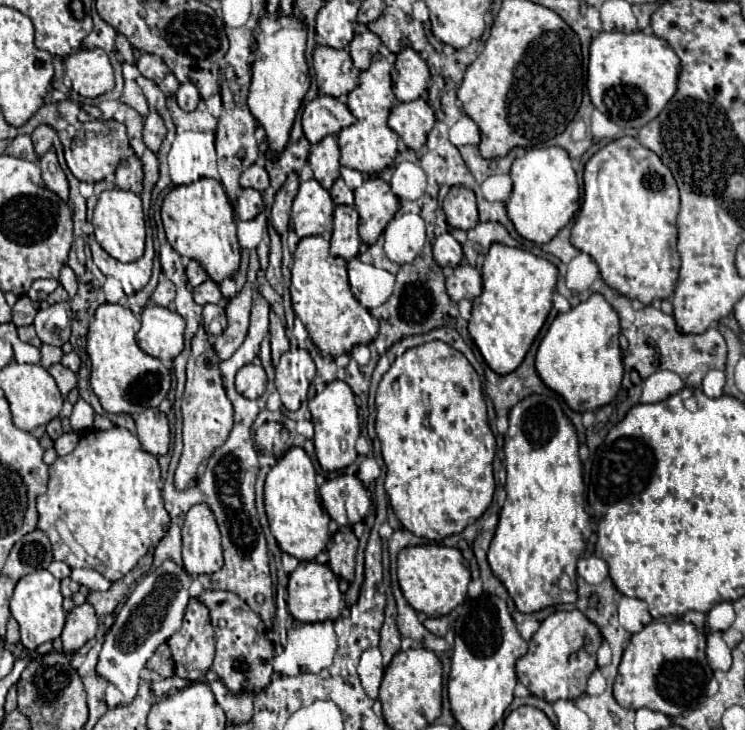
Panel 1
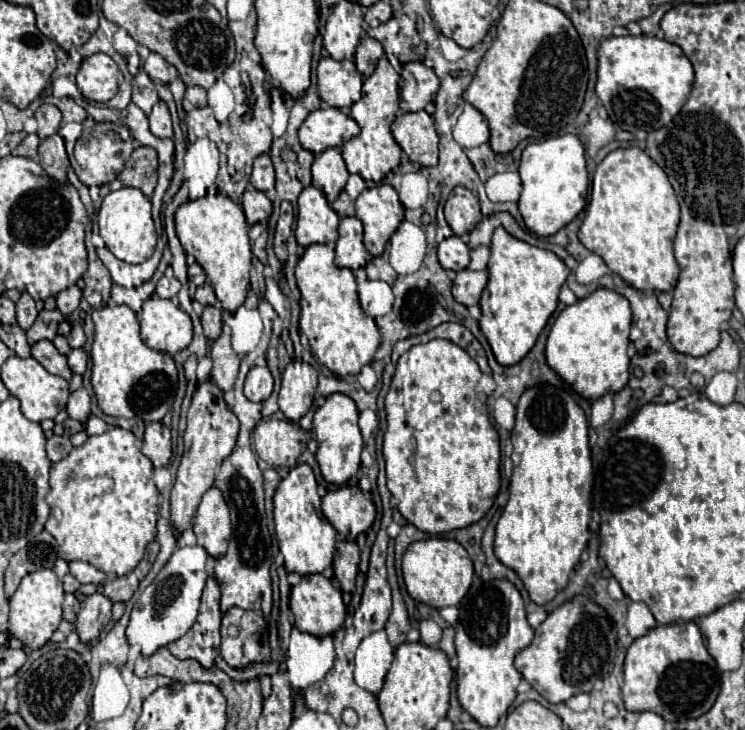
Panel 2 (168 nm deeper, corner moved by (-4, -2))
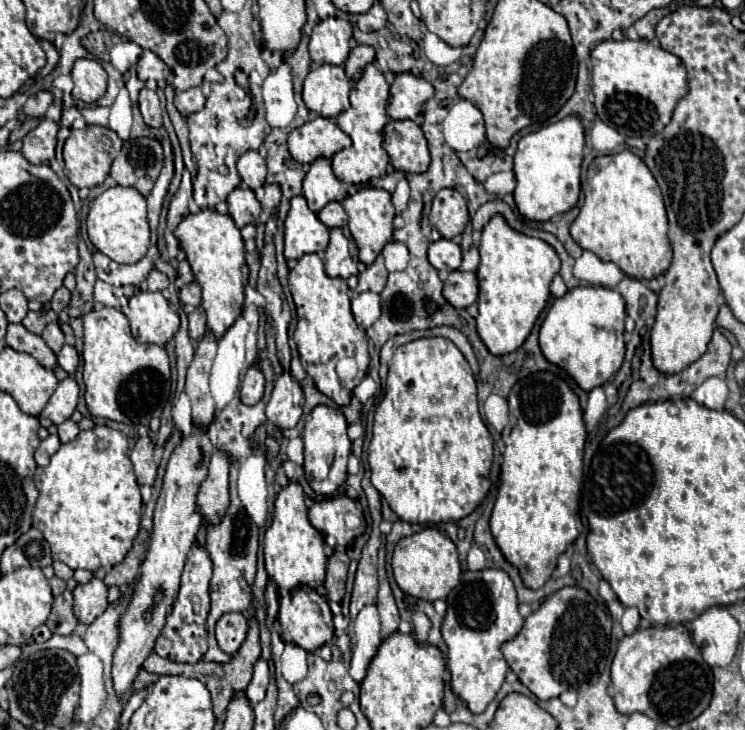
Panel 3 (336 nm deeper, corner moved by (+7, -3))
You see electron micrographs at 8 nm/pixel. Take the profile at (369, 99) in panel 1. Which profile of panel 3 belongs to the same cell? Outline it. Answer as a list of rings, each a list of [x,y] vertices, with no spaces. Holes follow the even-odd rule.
[[[368,64],[364,68],[362,78],[356,82],[356,86],[350,92],[350,104],[352,104],[350,110],[336,116],[336,124],[352,138],[352,146],[334,154],[332,168],[334,168],[336,178],[342,182],[366,184],[372,178],[384,176],[390,162],[388,152],[382,148],[382,128],[388,122],[388,112],[386,112],[388,82],[374,64]]]

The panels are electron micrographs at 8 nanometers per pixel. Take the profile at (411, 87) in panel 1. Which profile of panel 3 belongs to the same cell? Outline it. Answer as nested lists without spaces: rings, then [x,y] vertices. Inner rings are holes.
[[[412,72],[396,74],[396,80],[390,86],[390,104],[388,114],[394,120],[414,120],[428,98],[434,96],[434,88],[422,76],[414,76]]]

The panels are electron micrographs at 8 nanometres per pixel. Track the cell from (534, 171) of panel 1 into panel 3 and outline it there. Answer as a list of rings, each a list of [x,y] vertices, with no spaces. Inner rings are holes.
[[[568,116],[556,124],[544,126],[518,142],[514,154],[516,190],[514,200],[522,218],[530,222],[546,222],[556,214],[564,214],[576,206],[580,196],[580,164],[584,150],[584,128],[578,116]]]

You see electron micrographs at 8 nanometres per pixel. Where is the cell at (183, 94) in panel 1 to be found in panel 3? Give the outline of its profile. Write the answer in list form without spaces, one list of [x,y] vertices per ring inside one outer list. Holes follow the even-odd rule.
[[[190,88],[190,90],[184,90],[184,92],[178,92],[176,98],[174,98],[174,104],[178,108],[178,112],[186,118],[194,112],[200,112],[206,104],[206,98],[202,96],[200,88]]]

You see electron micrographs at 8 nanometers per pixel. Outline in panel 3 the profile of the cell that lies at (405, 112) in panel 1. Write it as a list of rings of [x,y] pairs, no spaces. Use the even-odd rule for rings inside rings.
[[[390,120],[384,126],[384,150],[390,154],[390,162],[400,172],[426,172],[430,166],[430,152],[422,128],[412,120]]]

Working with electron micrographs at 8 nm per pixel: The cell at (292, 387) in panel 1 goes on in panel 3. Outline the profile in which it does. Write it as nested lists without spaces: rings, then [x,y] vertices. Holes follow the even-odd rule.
[[[290,372],[280,374],[274,380],[274,390],[266,406],[268,420],[282,430],[294,428],[302,416],[302,406],[304,406],[304,392],[298,380]]]

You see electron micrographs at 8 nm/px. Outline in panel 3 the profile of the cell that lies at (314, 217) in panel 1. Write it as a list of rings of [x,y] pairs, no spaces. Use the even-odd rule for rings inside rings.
[[[304,196],[292,198],[284,226],[284,256],[296,260],[308,252],[322,256],[328,246],[328,232],[328,226],[308,208]]]

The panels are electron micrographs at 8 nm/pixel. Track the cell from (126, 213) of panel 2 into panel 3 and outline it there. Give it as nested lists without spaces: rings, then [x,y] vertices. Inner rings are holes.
[[[114,186],[102,192],[96,200],[90,204],[88,212],[88,238],[110,260],[120,264],[134,264],[140,258],[144,258],[148,244],[150,244],[150,228],[146,220],[146,198],[134,190],[124,186]]]

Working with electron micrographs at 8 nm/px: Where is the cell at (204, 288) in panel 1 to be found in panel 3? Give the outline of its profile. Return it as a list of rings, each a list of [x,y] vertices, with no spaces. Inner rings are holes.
[[[192,282],[192,284],[186,284],[180,288],[180,302],[190,304],[190,306],[200,306],[202,298],[200,298],[198,282]]]

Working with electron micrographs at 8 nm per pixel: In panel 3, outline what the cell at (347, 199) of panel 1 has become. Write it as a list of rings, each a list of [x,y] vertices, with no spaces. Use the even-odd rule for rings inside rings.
[[[328,202],[320,212],[318,218],[328,226],[328,228],[338,228],[338,226],[346,226],[348,224],[348,216],[342,208],[340,202]]]

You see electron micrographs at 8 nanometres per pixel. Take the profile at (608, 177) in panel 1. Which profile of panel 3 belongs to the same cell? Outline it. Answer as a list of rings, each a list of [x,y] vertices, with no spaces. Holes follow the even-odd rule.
[[[622,150],[618,154],[594,158],[588,168],[586,182],[582,184],[582,192],[584,203],[578,218],[570,226],[570,234],[580,248],[594,252],[604,262],[614,262],[632,280],[658,278],[670,268],[672,252],[668,246],[668,218],[664,200],[658,182],[636,154],[632,154],[630,150]]]

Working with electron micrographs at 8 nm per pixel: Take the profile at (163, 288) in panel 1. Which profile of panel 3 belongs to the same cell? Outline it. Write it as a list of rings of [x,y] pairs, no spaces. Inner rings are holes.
[[[152,270],[150,274],[148,274],[148,278],[146,278],[146,288],[150,290],[150,292],[162,292],[162,290],[166,290],[168,288],[168,278],[166,278],[166,274],[162,274],[160,270]]]

